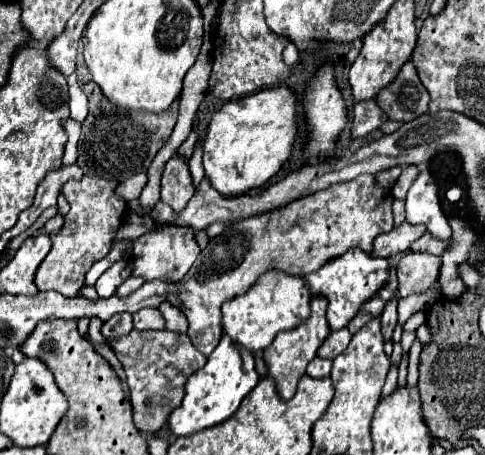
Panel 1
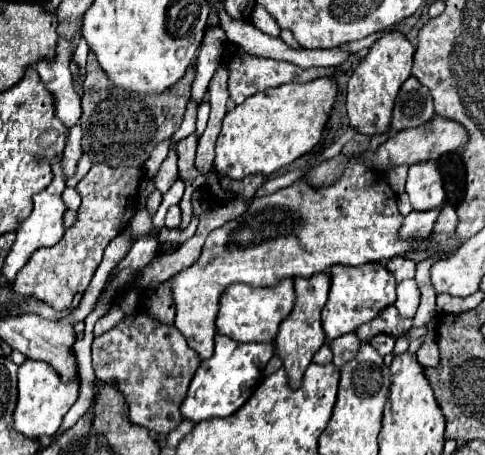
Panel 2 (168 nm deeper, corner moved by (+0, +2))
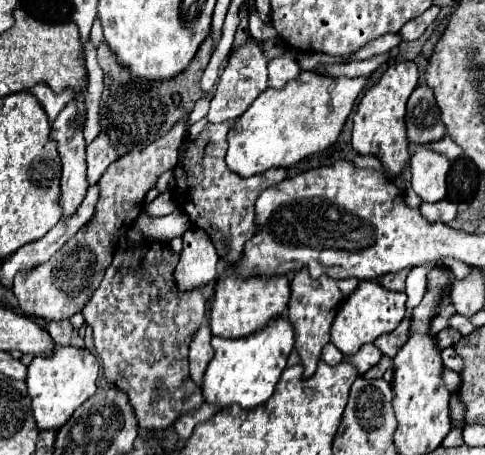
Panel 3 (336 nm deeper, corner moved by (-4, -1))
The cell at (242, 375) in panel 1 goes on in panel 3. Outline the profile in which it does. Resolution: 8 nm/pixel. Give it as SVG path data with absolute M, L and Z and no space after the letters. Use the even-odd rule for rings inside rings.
M286 315L270 319L260 331L244 337L244 339L222 339L212 337L212 347L216 351L214 359L210 361L202 393L208 403L216 403L218 407L228 407L238 403L242 409L252 409L264 403L272 393L274 387L286 369L288 355L294 347L294 329Z

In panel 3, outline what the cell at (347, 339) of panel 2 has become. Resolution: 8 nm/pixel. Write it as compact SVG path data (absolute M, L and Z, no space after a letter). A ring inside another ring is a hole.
M364 345L364 349L360 349L360 353L356 353L356 357L352 357L352 363L358 367L360 373L366 373L374 365L378 365L380 359L382 359L382 353L378 347Z

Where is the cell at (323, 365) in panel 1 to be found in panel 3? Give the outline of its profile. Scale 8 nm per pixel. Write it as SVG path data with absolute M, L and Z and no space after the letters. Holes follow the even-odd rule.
M328 343L326 347L324 347L324 351L322 351L322 361L326 361L328 365L336 365L336 363L340 363L344 359L344 355L332 345L332 343Z

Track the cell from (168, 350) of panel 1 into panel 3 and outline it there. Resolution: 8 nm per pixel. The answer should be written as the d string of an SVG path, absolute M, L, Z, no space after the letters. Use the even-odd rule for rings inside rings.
M144 241L132 249L116 249L114 261L106 269L100 287L92 301L88 301L88 307L82 309L86 325L94 329L94 345L104 367L104 377L128 393L140 427L148 431L164 431L172 427L180 415L204 403L202 391L188 375L188 345L206 319L206 299L200 287L190 291L180 291L176 287L174 269L178 261L180 253L172 251L168 243Z

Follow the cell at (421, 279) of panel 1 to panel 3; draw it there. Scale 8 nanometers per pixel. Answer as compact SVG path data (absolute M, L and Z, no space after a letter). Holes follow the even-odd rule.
M402 269L400 273L388 273L384 277L378 277L378 283L388 291L404 291L408 273L410 273L410 269Z

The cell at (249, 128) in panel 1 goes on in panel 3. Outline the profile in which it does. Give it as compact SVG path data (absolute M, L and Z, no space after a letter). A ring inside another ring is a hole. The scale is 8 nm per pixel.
M300 71L294 81L282 89L268 87L256 105L236 121L228 133L228 167L242 175L252 177L272 167L290 167L304 157L324 151L336 143L348 115L354 109L358 95L364 91L368 77L322 77L314 71Z

